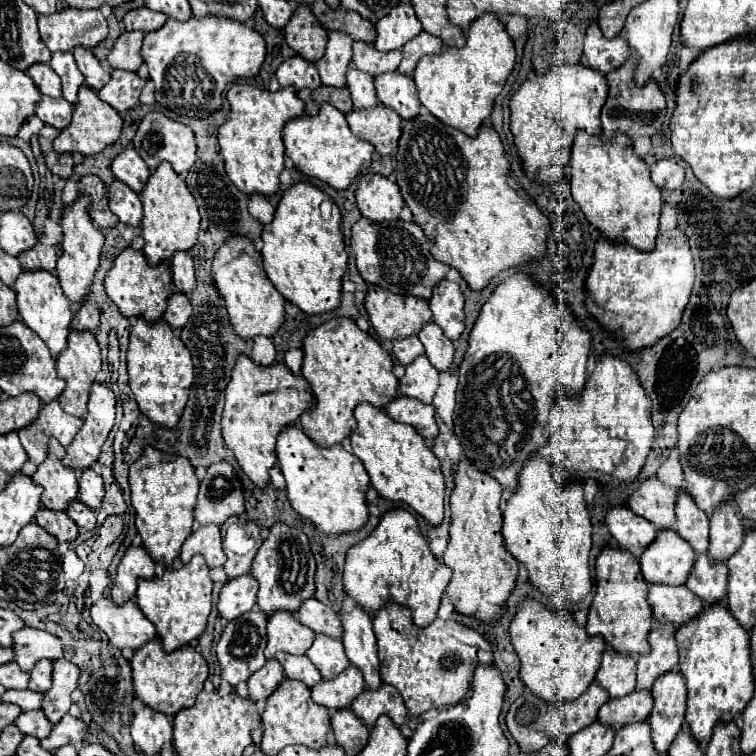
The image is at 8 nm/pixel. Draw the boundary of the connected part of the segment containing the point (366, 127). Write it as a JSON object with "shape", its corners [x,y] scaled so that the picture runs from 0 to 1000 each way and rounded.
{"shape":[[[500,136],[495,144],[466,144],[458,149],[463,171],[497,194],[500,205],[521,205],[529,184],[532,157],[521,144]]]}

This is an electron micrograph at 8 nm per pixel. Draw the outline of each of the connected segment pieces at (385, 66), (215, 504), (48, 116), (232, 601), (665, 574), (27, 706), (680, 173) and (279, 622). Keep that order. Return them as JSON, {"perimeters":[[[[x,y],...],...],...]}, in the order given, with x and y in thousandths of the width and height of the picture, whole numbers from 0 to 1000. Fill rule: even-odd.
{"perimeters":[[[[468,54],[466,83],[474,91],[489,97],[489,99],[503,99],[503,97],[511,97],[511,94],[524,94],[529,81],[532,81],[532,70],[526,65],[516,67],[516,70],[505,70],[500,65],[495,65],[492,60],[484,60],[481,54]]],[[[288,610],[272,620],[265,636],[265,652],[257,671],[257,684],[265,694],[294,694],[304,681],[323,679],[323,649],[310,618],[302,610]]],[[[56,128],[50,134],[48,152],[58,163],[71,165],[74,171],[85,171],[95,160],[95,139],[90,134],[85,134],[82,128],[77,128],[77,131],[71,131],[71,128]]],[[[333,758],[302,766],[291,782],[291,795],[288,795],[291,813],[307,821],[310,816],[331,808],[339,798],[339,782],[341,782],[341,769],[336,769]]],[[[889,700],[870,702],[870,710],[854,724],[854,731],[847,737],[849,761],[854,769],[899,774],[907,769],[921,731],[897,710]]],[[[32,911],[32,914],[8,914],[3,919],[3,927],[24,933],[29,940],[40,940],[40,938],[53,938],[56,922],[58,917],[42,917],[40,911]]],[[[873,210],[860,218],[860,229],[865,242],[876,250],[897,250],[905,239],[905,221],[894,216],[894,210]]],[[[360,811],[354,819],[354,853],[352,872],[360,872],[368,861],[399,866],[415,848],[415,835],[405,832],[392,811]]]]}

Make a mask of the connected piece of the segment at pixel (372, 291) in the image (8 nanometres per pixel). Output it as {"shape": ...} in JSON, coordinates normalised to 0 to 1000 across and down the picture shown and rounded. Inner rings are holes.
{"shape":[[[489,377],[481,406],[489,414],[495,438],[505,448],[553,443],[558,430],[571,422],[563,396],[548,390],[524,390],[503,377]]]}

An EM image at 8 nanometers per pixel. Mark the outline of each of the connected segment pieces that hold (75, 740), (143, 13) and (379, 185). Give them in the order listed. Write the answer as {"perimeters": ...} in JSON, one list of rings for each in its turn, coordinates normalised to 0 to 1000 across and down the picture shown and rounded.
{"perimeters":[[[[85,946],[82,954],[69,962],[66,975],[56,978],[53,985],[63,993],[71,993],[71,991],[90,985],[90,983],[106,988],[111,983],[114,972],[116,972],[116,959],[108,951],[101,951],[95,946]]],[[[183,9],[183,12],[175,12],[164,20],[164,36],[167,41],[177,41],[177,38],[185,38],[185,41],[206,41],[217,33],[222,22],[217,17],[204,17],[201,12],[193,12],[193,9]]],[[[487,229],[474,237],[471,269],[481,287],[503,295],[526,290],[529,276],[534,274],[534,261],[521,239],[500,229]]]]}

